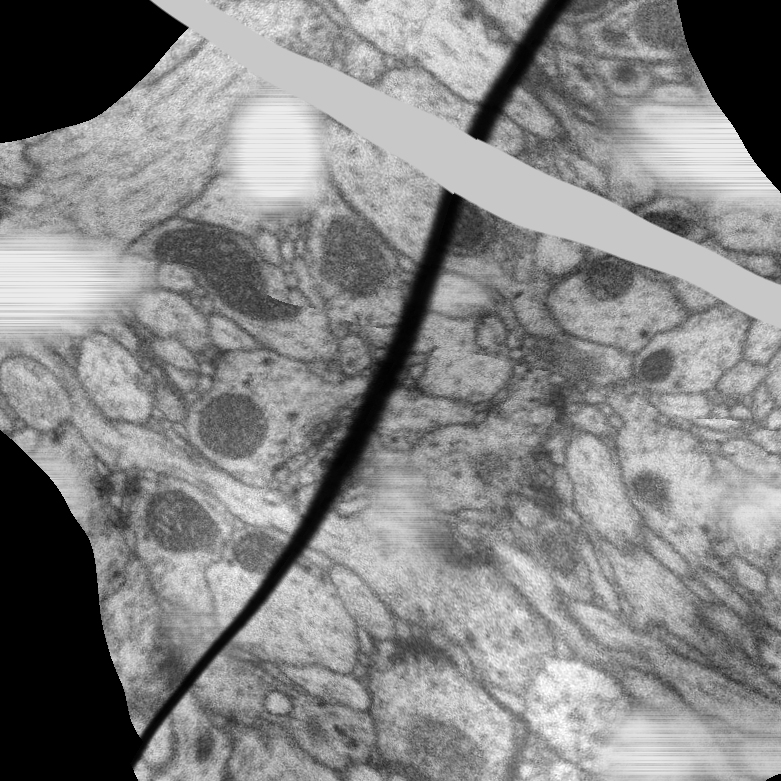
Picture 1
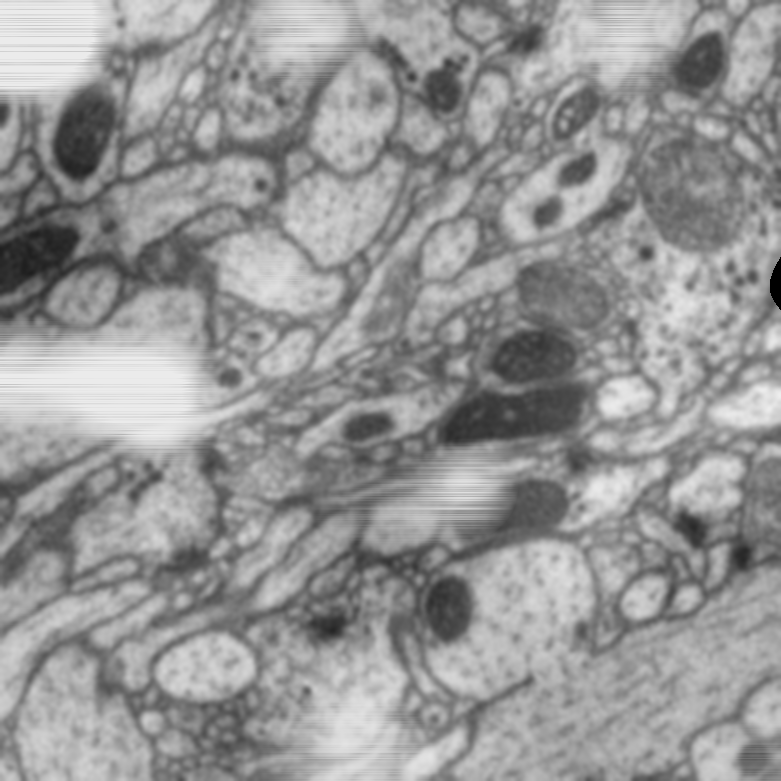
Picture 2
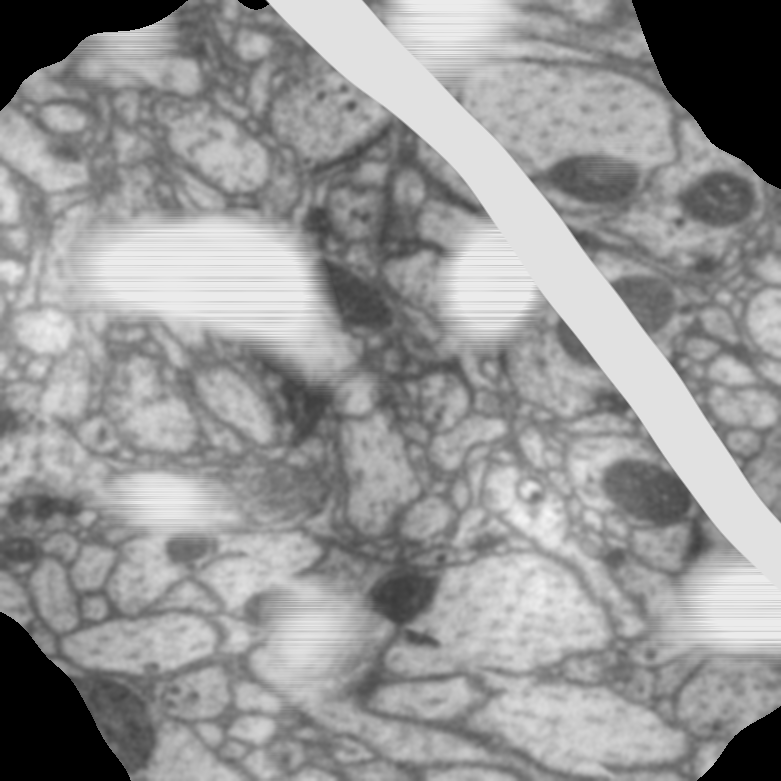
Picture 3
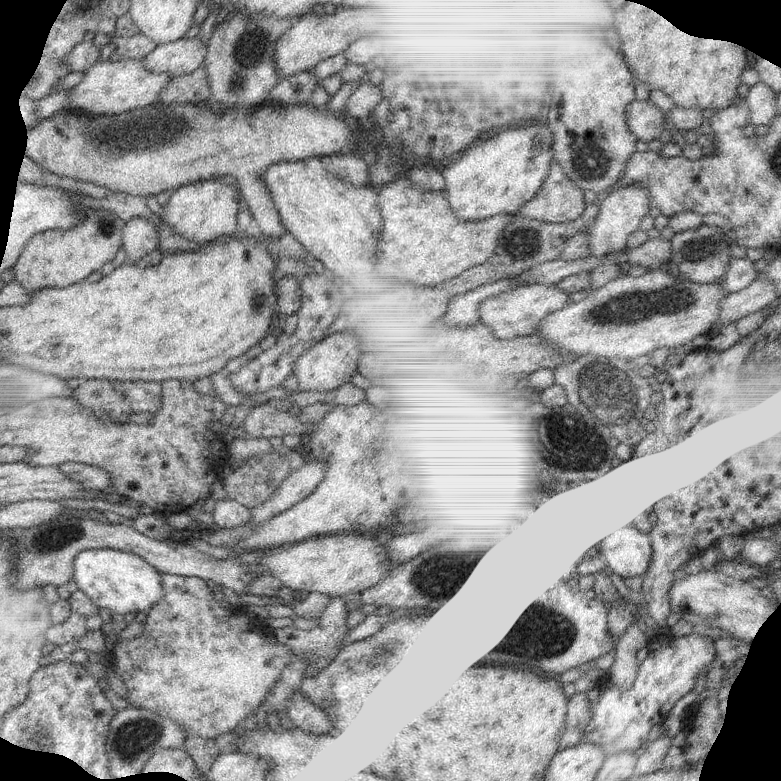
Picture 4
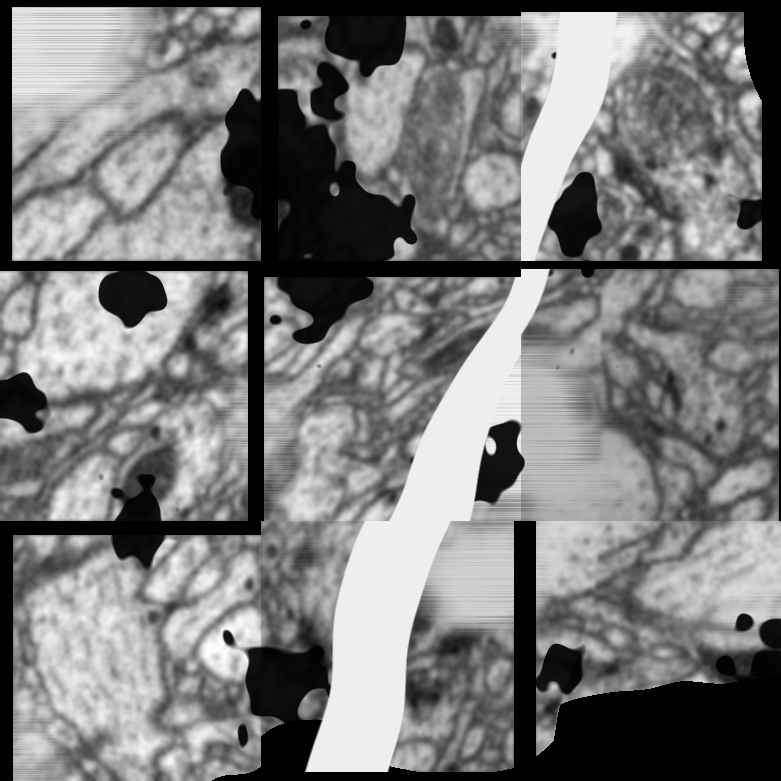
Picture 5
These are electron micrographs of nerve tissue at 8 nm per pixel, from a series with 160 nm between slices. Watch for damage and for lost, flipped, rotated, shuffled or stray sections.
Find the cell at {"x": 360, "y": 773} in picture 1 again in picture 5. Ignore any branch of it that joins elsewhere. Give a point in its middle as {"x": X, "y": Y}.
{"x": 750, "y": 510}

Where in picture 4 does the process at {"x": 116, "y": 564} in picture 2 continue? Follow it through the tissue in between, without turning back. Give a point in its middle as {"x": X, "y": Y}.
{"x": 95, "y": 479}

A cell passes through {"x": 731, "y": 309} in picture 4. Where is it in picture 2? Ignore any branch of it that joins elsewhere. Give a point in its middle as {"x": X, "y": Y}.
{"x": 638, "y": 113}

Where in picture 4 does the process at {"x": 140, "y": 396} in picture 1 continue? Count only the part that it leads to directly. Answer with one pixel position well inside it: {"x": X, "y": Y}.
{"x": 122, "y": 582}

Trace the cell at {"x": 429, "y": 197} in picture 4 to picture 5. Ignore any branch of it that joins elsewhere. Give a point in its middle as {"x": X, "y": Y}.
{"x": 377, "y": 91}

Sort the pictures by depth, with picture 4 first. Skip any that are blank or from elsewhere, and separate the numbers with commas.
4, 2, 5, 3, 1

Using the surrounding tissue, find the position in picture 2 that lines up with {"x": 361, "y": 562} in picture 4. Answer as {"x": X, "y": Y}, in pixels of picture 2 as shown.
{"x": 381, "y": 518}

